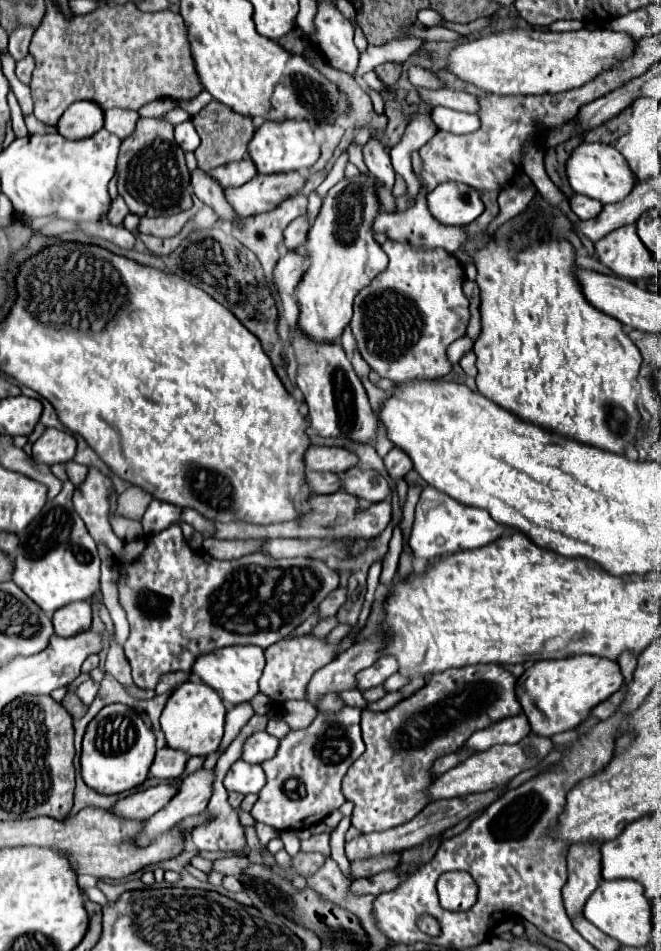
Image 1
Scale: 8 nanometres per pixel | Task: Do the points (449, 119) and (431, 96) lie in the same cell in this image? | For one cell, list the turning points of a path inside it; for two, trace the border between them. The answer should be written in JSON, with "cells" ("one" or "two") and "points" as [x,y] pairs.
{"cells":"two","points":[[431,109],[437,108],[438,106],[445,106],[446,108],[451,108],[452,110],[457,110],[460,112],[477,113]]}

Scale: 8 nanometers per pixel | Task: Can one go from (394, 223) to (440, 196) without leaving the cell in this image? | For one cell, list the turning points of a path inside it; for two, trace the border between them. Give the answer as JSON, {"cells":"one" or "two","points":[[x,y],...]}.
{"cells":"two","points":[[428,191],[427,201],[430,214],[432,214],[432,216],[438,222],[444,224],[444,226],[457,226],[464,228]]}

